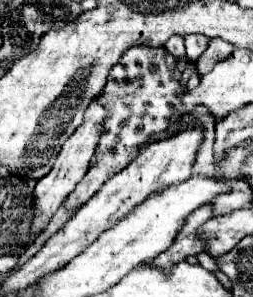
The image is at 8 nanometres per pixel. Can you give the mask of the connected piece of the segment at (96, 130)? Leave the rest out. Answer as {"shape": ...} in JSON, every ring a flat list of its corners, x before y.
{"shape":[[93,101,89,105,89,109,85,111,85,123,63,143,57,159,55,159,55,165,51,167,51,171,41,177,35,185,35,197,37,197,37,209,35,209,35,219,33,219,33,225,31,225,31,231,37,235,41,233,41,229,49,223,49,217,59,209,61,201,75,189,75,185,83,179,83,175,87,173,89,169,89,161,93,157,93,151,97,147,97,141,99,141,99,135,101,135,101,129,103,129,103,119,105,119,105,111,103,107]]}

